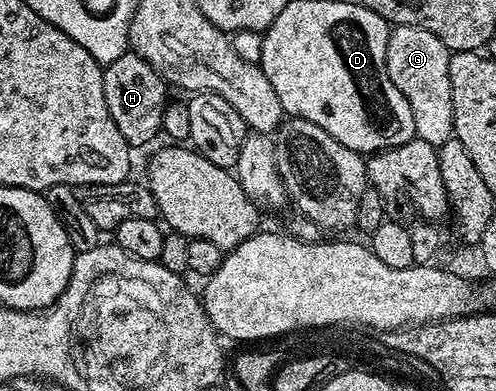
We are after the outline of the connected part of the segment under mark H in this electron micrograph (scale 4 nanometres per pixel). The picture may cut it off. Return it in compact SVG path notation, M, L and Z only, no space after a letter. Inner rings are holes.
M128 52L103 69L102 79L108 112L112 112L112 120L116 120L116 128L120 128L120 136L124 136L128 145L138 148L154 137L159 137L168 101L168 84L158 75L156 68L152 68L152 64L148 64L148 60L144 60L139 54Z

